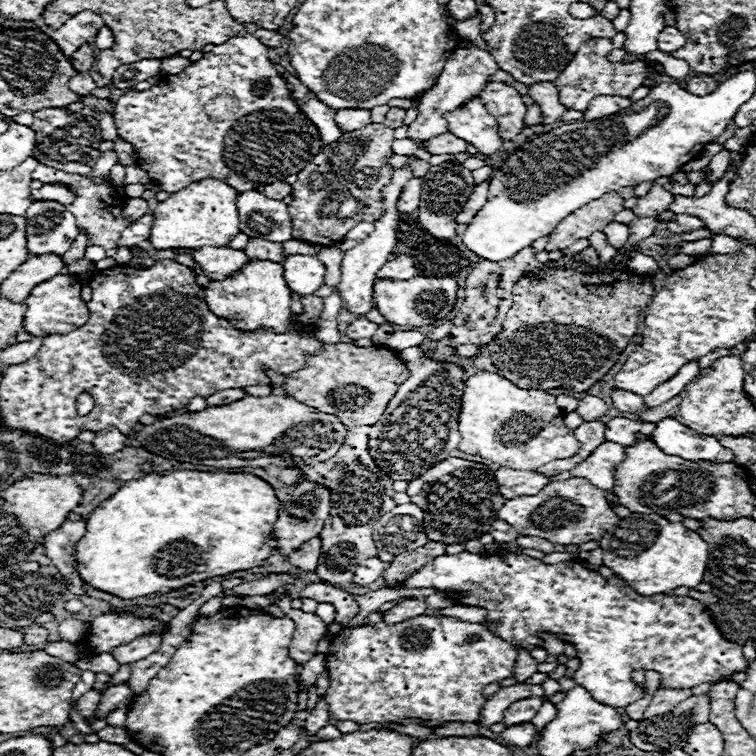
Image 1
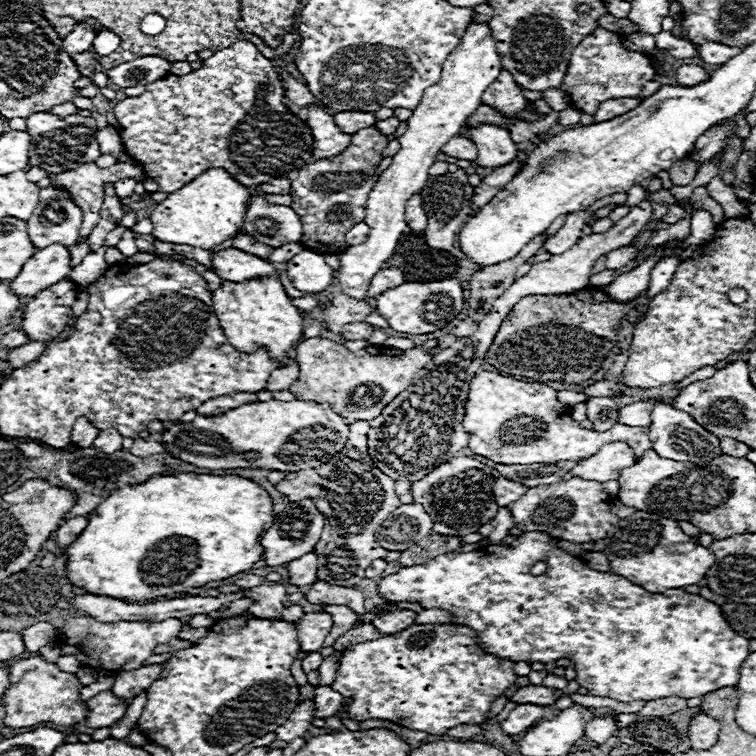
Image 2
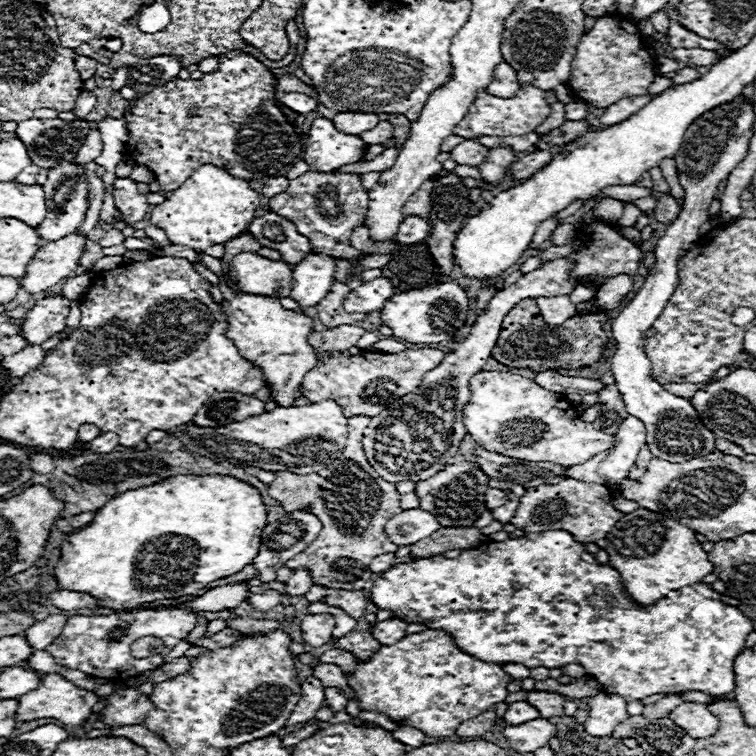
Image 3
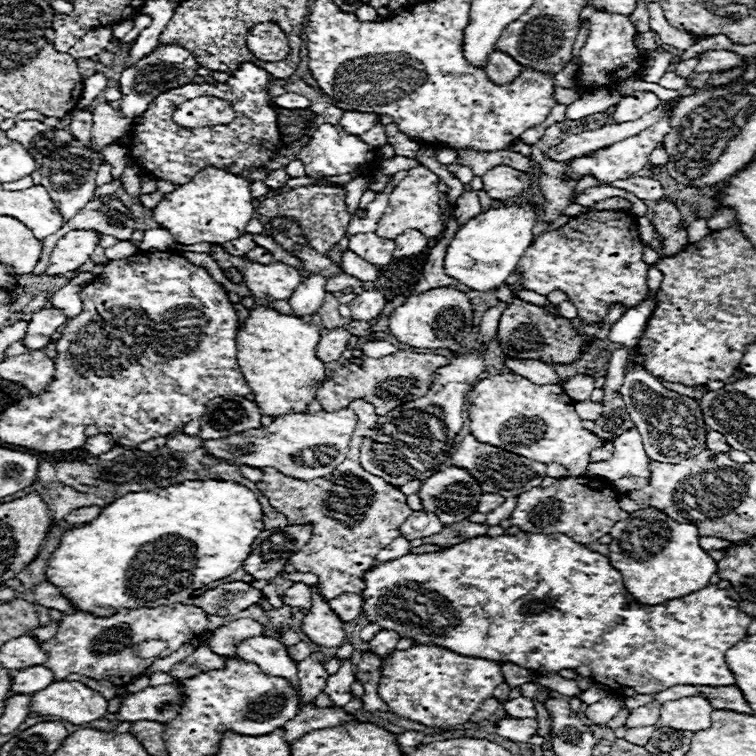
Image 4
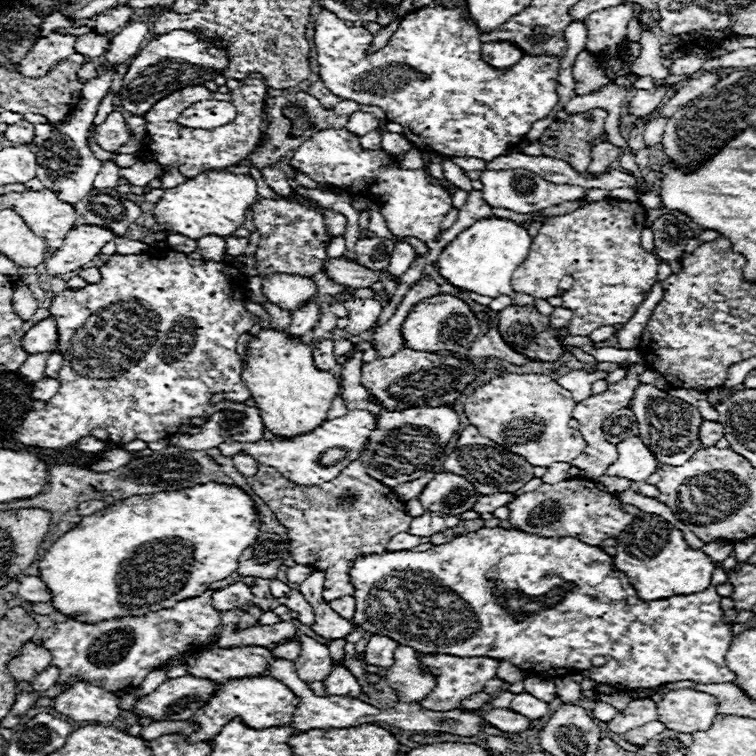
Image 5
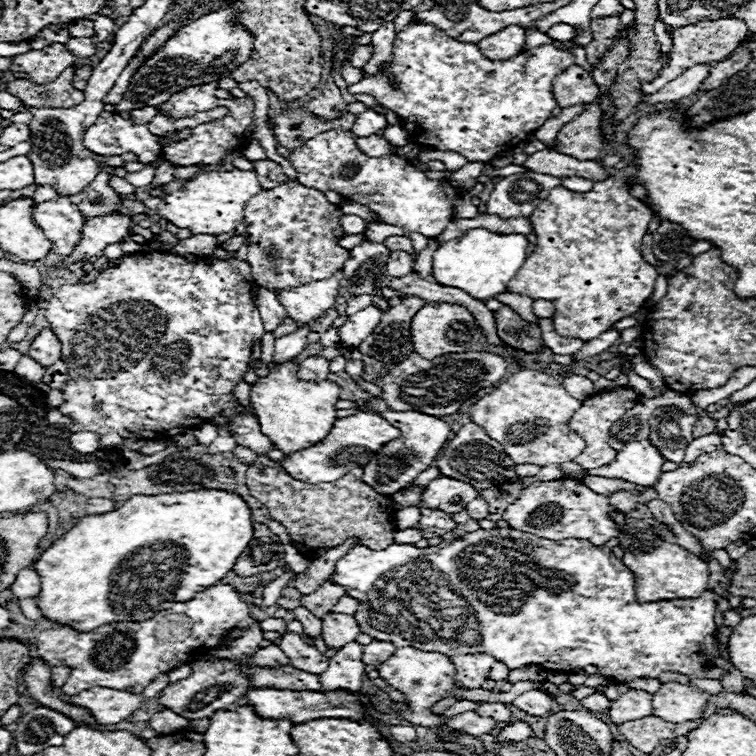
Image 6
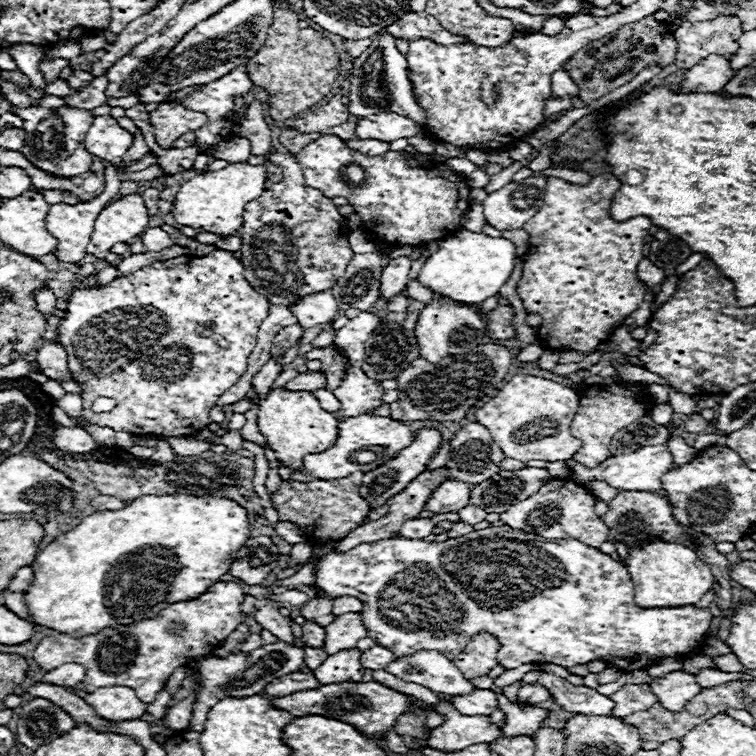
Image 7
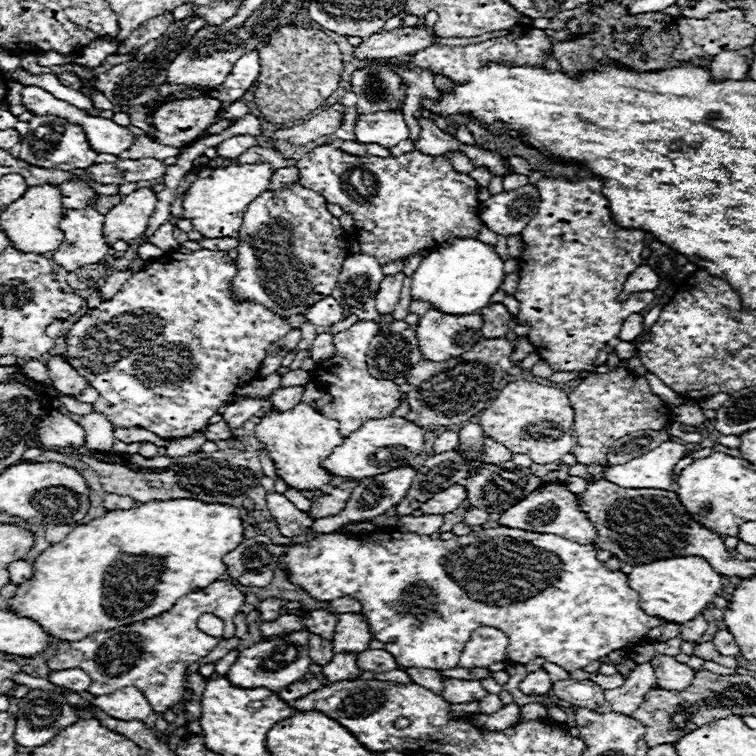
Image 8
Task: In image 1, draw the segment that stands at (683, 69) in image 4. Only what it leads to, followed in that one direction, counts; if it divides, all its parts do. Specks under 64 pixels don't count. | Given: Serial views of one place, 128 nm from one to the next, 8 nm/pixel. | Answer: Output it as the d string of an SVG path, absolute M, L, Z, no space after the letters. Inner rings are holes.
M700 74L700 76L690 76L688 78L688 86L686 90L690 90L692 94L706 94L706 92L712 92L714 88L718 86L718 82L706 74Z

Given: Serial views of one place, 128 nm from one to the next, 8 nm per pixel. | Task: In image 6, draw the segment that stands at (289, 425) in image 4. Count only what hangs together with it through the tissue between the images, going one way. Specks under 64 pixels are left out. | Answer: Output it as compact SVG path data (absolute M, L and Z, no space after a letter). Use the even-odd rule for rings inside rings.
M358 412L354 416L338 418L332 426L332 432L316 446L310 446L306 450L300 450L292 456L286 456L280 464L292 478L302 480L306 484L320 484L320 482L334 482L348 474L352 468L364 466L368 458L364 454L376 454L384 444L396 440L400 436L400 430L392 426L388 420L384 420L380 414L374 412ZM220 426L220 434L218 438L208 446L208 452L212 454L222 454L222 452L230 452L236 446L236 442L232 440L230 428L228 426ZM352 450L354 458L340 458L340 452Z

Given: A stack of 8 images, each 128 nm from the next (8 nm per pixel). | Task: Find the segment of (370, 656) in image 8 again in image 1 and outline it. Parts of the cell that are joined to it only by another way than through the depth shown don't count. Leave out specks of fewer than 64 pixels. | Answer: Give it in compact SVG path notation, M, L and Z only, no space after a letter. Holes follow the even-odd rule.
M420 598L402 600L394 608L390 608L382 616L382 620L384 620L384 624L398 624L398 622L404 622L404 620L410 620L410 618L416 618L416 616L422 616L424 612L426 612L424 600L420 600Z

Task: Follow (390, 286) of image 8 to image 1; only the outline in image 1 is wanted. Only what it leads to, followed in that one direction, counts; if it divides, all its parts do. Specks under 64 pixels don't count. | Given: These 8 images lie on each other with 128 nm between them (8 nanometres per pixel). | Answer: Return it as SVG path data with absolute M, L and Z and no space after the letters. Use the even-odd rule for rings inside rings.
M412 178L408 180L408 184L404 186L402 194L400 194L400 200L398 200L398 210L402 214L412 214L418 210L418 204L420 204L420 192L422 192L422 182L420 178Z

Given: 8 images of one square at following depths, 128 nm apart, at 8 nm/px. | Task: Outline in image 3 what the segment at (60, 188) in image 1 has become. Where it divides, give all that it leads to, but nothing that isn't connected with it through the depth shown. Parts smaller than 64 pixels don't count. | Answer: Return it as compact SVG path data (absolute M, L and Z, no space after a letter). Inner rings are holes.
M94 126L94 128L90 128L90 132L86 134L86 138L82 140L82 146L80 146L78 154L76 154L76 162L78 162L78 164L88 164L88 162L92 162L100 152L102 152L102 138L100 138L98 126ZM135 165L130 174L130 178L135 182L146 182L146 184L150 184L152 180L154 180L154 176L152 176L152 172L146 168L146 166L138 166Z

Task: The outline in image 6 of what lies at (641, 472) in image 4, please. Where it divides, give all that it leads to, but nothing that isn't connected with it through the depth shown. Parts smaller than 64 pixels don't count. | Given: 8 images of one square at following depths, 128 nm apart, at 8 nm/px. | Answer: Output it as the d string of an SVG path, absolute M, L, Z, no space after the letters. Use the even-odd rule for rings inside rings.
M648 440L644 442L630 442L626 444L616 460L604 468L594 468L585 471L585 476L594 475L602 478L616 478L626 480L638 486L652 486L658 482L662 474L664 456L658 452L656 446L652 446Z

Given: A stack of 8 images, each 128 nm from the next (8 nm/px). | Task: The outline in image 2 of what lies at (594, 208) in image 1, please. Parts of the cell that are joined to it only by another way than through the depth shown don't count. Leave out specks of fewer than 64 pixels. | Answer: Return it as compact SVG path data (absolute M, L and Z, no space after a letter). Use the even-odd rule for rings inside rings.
M580 210L580 212L572 212L568 214L564 226L546 240L544 248L550 252L550 254L560 254L560 252L566 252L568 248L572 248L578 238L580 238L580 232L582 232L582 226L588 224L592 218L590 212L586 210Z

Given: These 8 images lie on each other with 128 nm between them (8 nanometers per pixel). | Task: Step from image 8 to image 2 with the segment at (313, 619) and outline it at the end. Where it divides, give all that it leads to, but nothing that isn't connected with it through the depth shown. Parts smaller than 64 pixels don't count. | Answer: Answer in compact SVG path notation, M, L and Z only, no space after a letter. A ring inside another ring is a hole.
M354 422L350 426L350 436L342 452L338 452L328 464L322 464L320 468L314 468L314 474L318 474L318 484L312 484L312 476L308 472L288 472L286 478L276 486L278 492L282 492L288 500L290 496L304 496L304 498L314 498L316 508L324 512L326 526L324 532L314 548L318 556L318 580L324 580L328 584L344 584L344 586L354 586L356 582L336 582L334 578L334 568L342 566L346 572L364 572L374 558L386 558L386 548L380 548L376 542L376 528L384 522L384 516L392 514L398 506L400 500L394 494L394 480L386 474L382 474L372 458L356 460L352 456L352 436L356 432L368 432L368 422ZM328 490L332 490L338 496L328 496Z

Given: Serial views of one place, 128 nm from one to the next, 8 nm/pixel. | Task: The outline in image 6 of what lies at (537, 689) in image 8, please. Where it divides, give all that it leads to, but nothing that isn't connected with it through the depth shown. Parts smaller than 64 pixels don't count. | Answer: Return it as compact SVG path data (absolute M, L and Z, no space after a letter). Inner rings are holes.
M528 690L514 700L514 706L528 712L530 716L544 716L550 712L552 698L542 690Z

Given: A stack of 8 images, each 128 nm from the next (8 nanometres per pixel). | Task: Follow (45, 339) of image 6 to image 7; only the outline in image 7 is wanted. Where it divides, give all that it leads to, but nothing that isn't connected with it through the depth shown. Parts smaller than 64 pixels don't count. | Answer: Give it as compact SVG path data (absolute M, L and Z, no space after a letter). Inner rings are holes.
M44 342L36 352L36 362L44 376L56 382L72 380L72 372L68 370L68 354L62 344Z

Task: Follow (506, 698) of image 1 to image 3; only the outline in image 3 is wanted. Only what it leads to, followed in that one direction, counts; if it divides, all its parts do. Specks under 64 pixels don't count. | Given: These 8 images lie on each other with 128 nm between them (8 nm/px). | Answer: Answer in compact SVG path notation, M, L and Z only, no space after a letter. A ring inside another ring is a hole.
M530 690L528 692L528 704L532 704L542 718L554 718L554 716L564 716L564 702L566 698L554 692L536 692Z

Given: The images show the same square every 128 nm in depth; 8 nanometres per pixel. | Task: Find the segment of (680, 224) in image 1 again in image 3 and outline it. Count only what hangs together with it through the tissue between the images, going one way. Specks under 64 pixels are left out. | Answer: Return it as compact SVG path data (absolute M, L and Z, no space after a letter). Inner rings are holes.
M650 188L650 190L652 190L652 198L656 198L654 218L658 222L662 222L662 224L672 224L678 218L680 210L682 210L680 204L678 204L678 200L672 198L670 194L662 194L662 192L654 190L654 188Z

